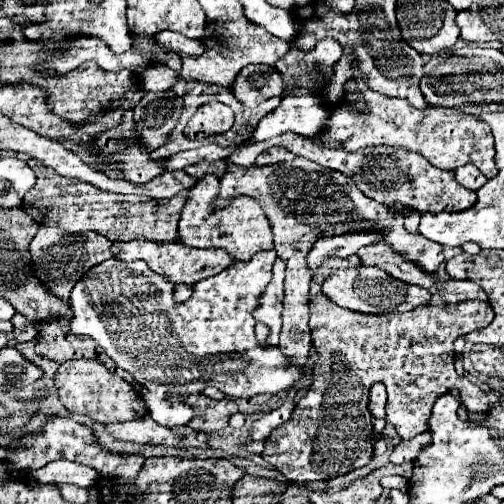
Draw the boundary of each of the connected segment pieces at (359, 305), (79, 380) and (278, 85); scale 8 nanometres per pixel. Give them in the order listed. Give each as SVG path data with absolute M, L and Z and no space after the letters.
M357 265L347 269L333 269L333 273L323 281L321 291L335 301L337 305L359 311L359 313L387 313L389 309L395 309L399 313L411 311L419 305L429 303L431 293L417 285L405 285L403 281L397 281L395 277L389 277L383 269L377 269L373 265Z
M93 371L93 373L57 373L55 385L59 391L59 401L69 413L85 415L95 423L121 423L131 419L143 419L149 415L145 399L113 371Z
M247 65L233 85L235 97L247 107L257 107L269 97L283 95L283 91L285 83L281 81L281 73L269 65Z

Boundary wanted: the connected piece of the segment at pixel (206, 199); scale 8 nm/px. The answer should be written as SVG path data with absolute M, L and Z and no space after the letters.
M205 175L197 185L191 189L191 195L183 207L181 221L179 221L179 239L181 243L189 247L199 247L199 249L209 249L209 247L219 247L225 249L229 255L233 255L239 261L249 261L253 253L257 251L267 251L273 249L273 231L271 223L251 197L233 197L231 205L225 209L213 209L213 201L217 199L221 181L219 177Z

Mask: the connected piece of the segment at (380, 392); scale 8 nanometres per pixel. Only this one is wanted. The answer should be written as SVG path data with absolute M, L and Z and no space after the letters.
M375 383L371 387L371 395L369 395L369 411L373 413L373 417L385 417L385 405L387 405L385 385Z

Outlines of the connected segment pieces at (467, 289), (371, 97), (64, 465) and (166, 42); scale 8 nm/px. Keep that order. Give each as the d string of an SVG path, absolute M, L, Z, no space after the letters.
M453 279L441 285L441 297L445 303L455 303L455 305L463 301L473 301L473 299L487 301L485 291L473 281L453 281Z
M353 77L353 81L357 81L357 95L363 97L361 113L353 113L349 105L339 105L337 109L333 109L323 133L319 133L317 137L317 143L325 147L341 145L341 149L349 149L349 151L365 149L371 145L389 145L395 149L399 147L419 153L439 169L455 171L465 163L473 163L485 177L493 177L497 173L493 161L495 157L493 135L487 123L475 117L465 117L463 113L457 113L453 109L443 109L433 105L429 105L427 111L419 111L413 105L409 105L406 99L385 97L369 89L367 87L369 81L365 81L365 77Z
M53 461L37 471L31 473L35 481L39 483L73 483L79 487L91 487L97 483L99 473L95 469L89 469L85 465L73 463L73 461Z
M161 31L157 33L155 41L163 47L169 47L173 51L179 51L179 53L187 53L187 55L199 55L203 51L203 45L201 41L193 41L193 39L187 39L179 33L173 33L173 31Z

